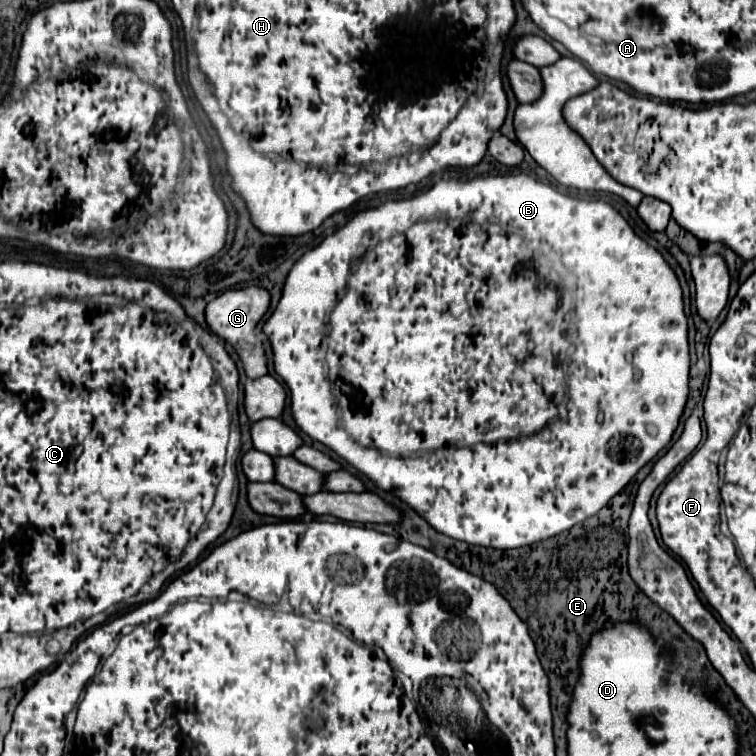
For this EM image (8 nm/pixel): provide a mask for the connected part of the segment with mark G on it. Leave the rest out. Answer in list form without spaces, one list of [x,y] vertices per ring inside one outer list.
[[[243,287],[243,289],[229,289],[229,291],[221,293],[205,309],[209,329],[215,335],[219,335],[225,343],[235,347],[235,351],[239,353],[239,357],[243,361],[243,367],[245,367],[245,373],[249,379],[257,379],[257,377],[263,377],[267,373],[267,353],[263,347],[263,341],[261,341],[259,321],[267,313],[269,305],[271,305],[271,293],[267,289]]]

